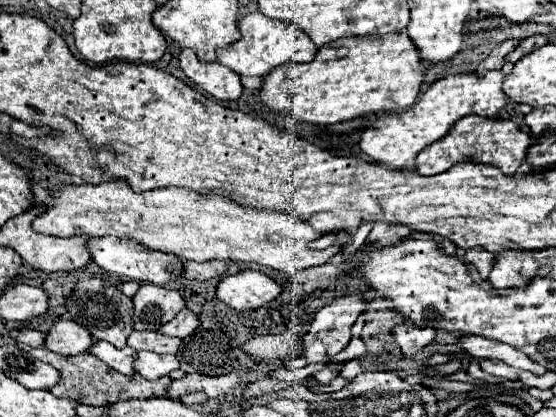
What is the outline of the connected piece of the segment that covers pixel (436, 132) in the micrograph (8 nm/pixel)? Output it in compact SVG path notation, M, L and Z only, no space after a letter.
M487 72L483 78L475 74L453 74L433 82L419 100L403 110L381 114L371 128L363 130L359 138L359 148L371 156L375 162L381 162L389 168L403 168L407 166L425 146L433 144L435 140L443 138L449 128L463 116L477 114L477 116L497 116L505 108L505 94L501 84L505 80L503 72Z

